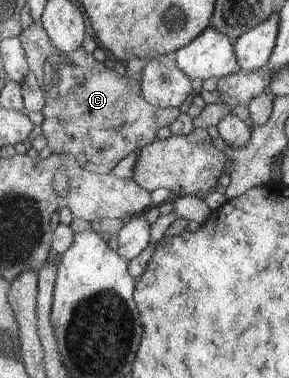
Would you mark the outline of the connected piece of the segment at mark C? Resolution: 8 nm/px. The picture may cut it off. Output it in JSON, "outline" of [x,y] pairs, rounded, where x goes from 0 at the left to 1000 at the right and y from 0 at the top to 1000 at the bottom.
{"outline":[[[97,53],[97,66],[62,101],[73,106],[100,185],[121,196],[156,249],[159,280],[142,291],[152,323],[138,339],[152,365],[166,370],[163,384],[187,402],[249,410],[311,455],[381,460],[433,413],[533,376],[550,344],[567,333],[588,333],[616,312],[623,302],[616,283],[554,286],[516,278],[488,246],[484,217],[471,209],[415,201],[394,185],[360,180],[360,169],[332,164],[318,143],[291,138],[284,124],[256,132],[249,143],[221,143],[180,116],[176,101],[142,63]]]}

